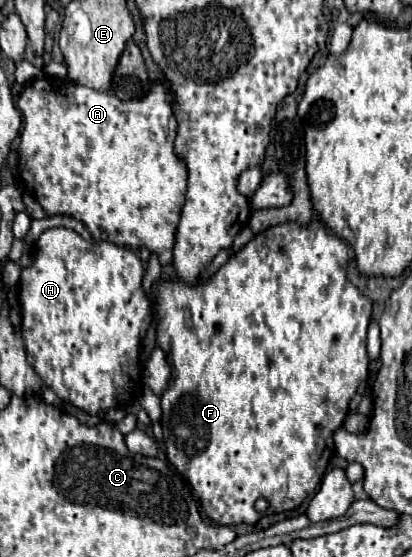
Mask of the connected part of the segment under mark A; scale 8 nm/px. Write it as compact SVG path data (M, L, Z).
M39 76L33 82L29 82L29 86L23 90L17 106L19 106L19 110L23 114L23 122L25 122L23 130L21 130L19 144L18 169L20 178L25 184L26 190L39 200L43 210L49 216L69 214L69 216L85 222L85 226L91 230L91 234L97 242L109 240L109 242L119 244L119 246L147 248L151 254L155 254L159 258L161 266L167 266L173 258L173 232L177 232L177 220L181 216L181 204L185 202L185 188L187 188L185 160L181 156L177 156L175 148L173 148L173 142L177 138L177 116L175 116L175 96L173 96L167 80L159 78L159 80L151 82L151 88L143 98L120 100L111 92L93 90L93 88L87 88L81 84L69 86L67 80L55 80L55 78Z

